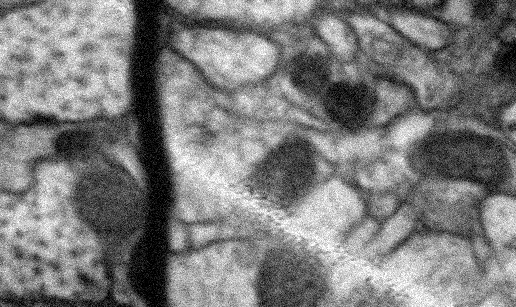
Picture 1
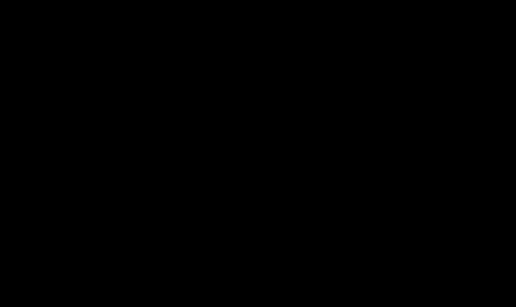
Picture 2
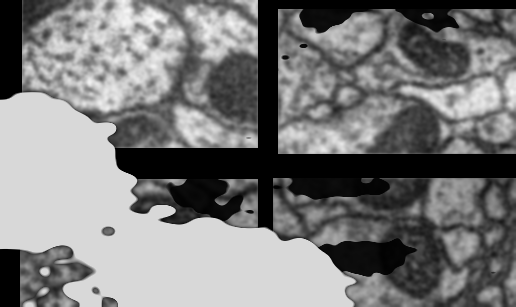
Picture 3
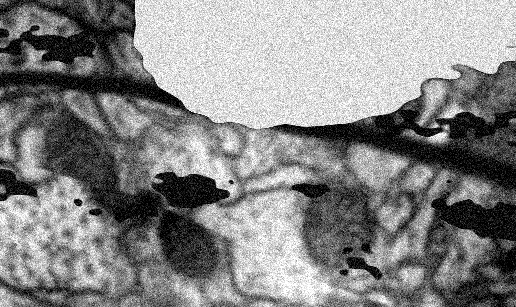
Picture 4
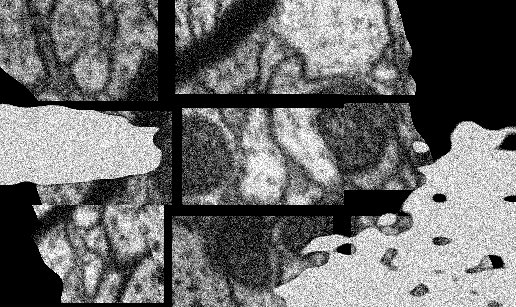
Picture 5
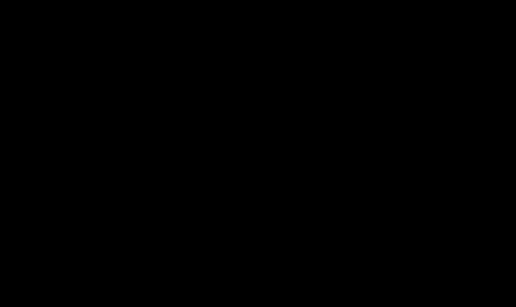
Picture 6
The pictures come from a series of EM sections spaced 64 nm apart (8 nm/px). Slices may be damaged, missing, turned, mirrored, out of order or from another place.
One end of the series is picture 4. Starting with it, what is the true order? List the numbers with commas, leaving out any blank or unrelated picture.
4, 1, 3, 5

